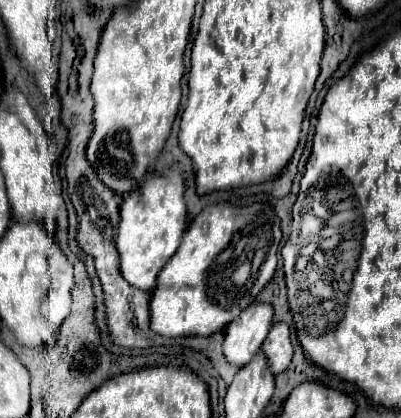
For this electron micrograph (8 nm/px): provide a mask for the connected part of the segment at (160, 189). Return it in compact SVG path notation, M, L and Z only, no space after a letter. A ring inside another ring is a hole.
M178 169L148 177L140 189L130 193L120 207L120 227L116 245L120 251L120 271L124 279L142 291L156 287L156 277L166 261L176 253L180 239L188 225L188 211L184 201L184 179Z

